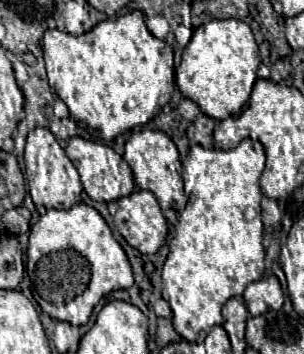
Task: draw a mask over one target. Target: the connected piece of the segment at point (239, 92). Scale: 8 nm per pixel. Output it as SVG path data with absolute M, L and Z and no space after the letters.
M237 18L211 20L195 28L191 42L183 50L181 64L175 69L175 82L181 94L193 100L203 114L213 120L225 120L241 112L251 96L261 64L253 32Z

